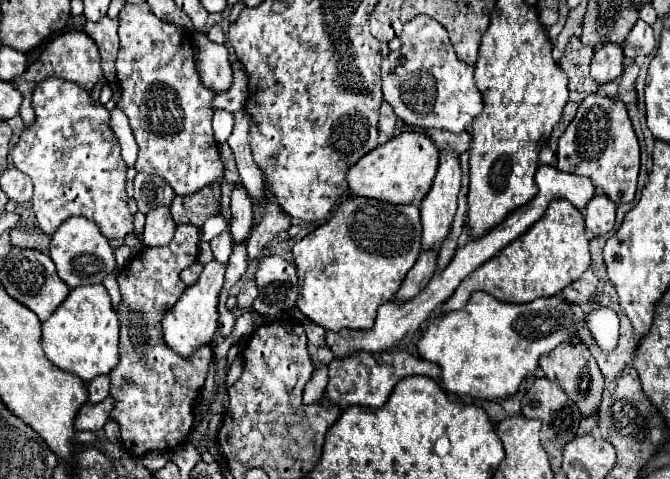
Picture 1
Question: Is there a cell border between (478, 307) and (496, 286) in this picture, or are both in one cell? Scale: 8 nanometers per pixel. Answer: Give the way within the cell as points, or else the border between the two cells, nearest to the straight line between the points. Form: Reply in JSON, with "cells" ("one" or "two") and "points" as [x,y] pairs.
{"cells":"two","points":[[439,313],[463,310],[469,303],[472,295],[478,291],[488,292],[491,296],[514,305],[527,304],[527,302],[533,302],[534,300]]}

